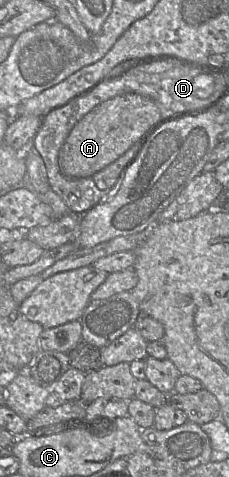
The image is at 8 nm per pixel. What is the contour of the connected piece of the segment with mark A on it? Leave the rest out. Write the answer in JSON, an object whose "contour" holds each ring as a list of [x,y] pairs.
{"contour":[[[140,94],[118,95],[101,103],[86,114],[68,135],[59,153],[61,172],[69,178],[92,177],[140,142],[161,117],[156,102]]]}

